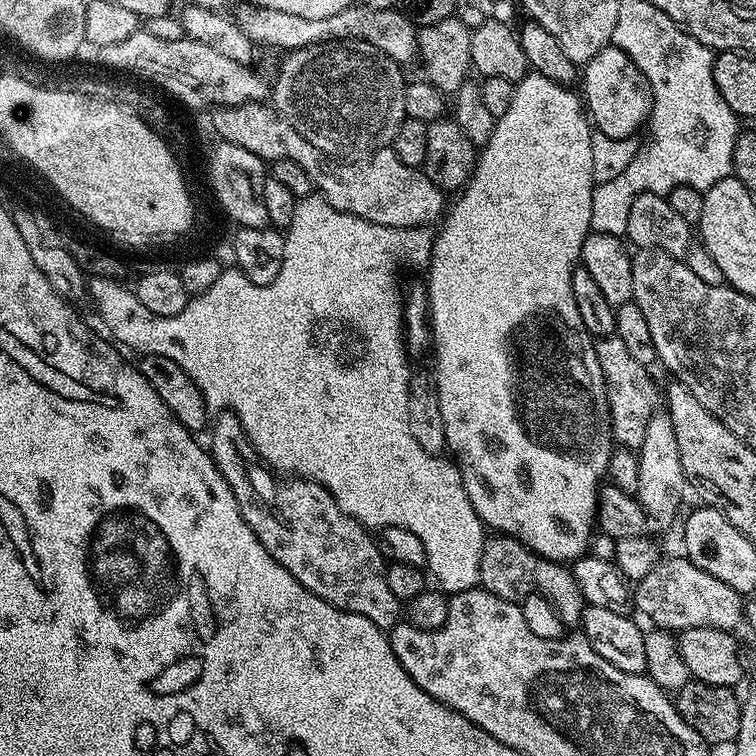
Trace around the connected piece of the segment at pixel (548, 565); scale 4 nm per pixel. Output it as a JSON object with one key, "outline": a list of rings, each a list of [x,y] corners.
{"outline":[[[497,535],[492,539],[485,543],[480,563],[480,584],[487,592],[513,602],[519,601],[521,599],[519,596],[537,592],[538,595],[548,599],[549,606],[556,611],[556,616],[562,623],[579,625],[580,615],[583,614],[586,605],[584,596],[578,590],[576,579],[572,576],[571,567],[537,556],[527,546],[519,544],[510,536]]]}

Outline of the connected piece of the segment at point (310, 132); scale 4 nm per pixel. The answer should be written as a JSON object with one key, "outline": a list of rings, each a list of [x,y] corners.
{"outline":[[[339,40],[329,44],[315,44],[295,48],[284,56],[276,72],[276,84],[270,88],[270,104],[310,146],[329,158],[363,158],[379,148],[389,147],[398,134],[398,126],[406,118],[404,113],[405,69],[386,54],[361,40]]]}

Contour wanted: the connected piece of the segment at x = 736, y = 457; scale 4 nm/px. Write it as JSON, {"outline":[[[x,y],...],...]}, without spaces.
{"outline":[[[671,381],[666,390],[666,408],[670,420],[670,434],[678,448],[679,462],[685,481],[696,480],[700,484],[734,484],[734,468],[750,468],[750,448],[716,418],[681,383]]]}

